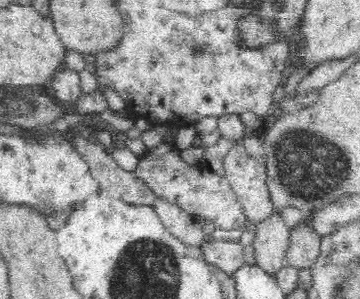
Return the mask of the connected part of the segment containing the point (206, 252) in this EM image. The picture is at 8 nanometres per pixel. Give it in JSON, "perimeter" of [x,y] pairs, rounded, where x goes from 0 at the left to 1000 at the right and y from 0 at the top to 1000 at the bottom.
{"perimeter":[[[564,809],[553,829],[569,876],[642,920],[675,880],[675,823],[656,809]]]}

